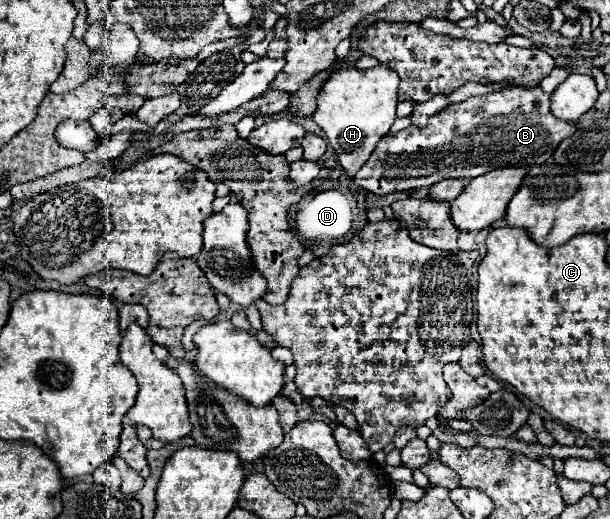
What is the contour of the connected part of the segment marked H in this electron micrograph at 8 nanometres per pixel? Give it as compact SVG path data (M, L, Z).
M374 66L368 70L360 68L338 68L328 84L322 86L318 94L318 108L312 114L316 124L324 130L324 136L334 150L338 164L348 176L354 176L360 166L370 158L380 138L390 132L390 126L396 118L398 102L398 84L400 76L388 66Z

